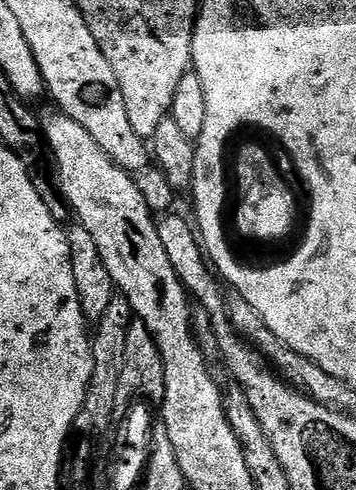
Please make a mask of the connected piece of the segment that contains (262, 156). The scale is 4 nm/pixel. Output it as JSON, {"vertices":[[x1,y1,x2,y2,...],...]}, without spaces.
{"vertices":[[257,144,245,145,237,156,235,174,239,190,239,206,235,210,238,232,251,240,275,240,283,237,295,222,297,202,268,152]]}

